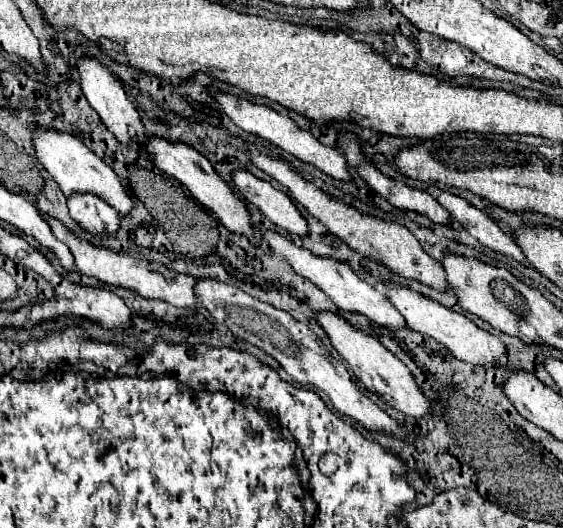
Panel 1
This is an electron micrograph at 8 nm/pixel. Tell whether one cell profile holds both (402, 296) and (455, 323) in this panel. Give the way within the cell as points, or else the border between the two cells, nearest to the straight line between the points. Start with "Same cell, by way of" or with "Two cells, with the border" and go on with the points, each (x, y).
Same cell, by way of (427, 319)

